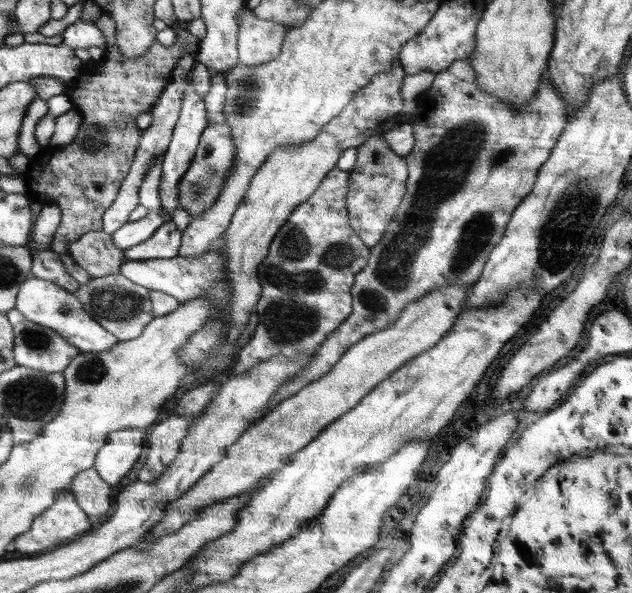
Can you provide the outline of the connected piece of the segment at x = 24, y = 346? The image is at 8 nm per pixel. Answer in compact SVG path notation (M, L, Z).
M15 308L6 313L8 321L13 328L13 357L18 366L40 370L42 372L60 372L62 373L66 366L76 358L81 350L68 343L63 337L52 328L44 327L40 324L33 323Z

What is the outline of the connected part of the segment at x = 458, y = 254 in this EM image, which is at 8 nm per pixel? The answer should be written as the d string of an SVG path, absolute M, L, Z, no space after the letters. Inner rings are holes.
M468 57L437 71L431 87L432 106L424 116L424 126L415 124L414 148L405 156L409 176L404 196L382 239L370 251L366 266L357 274L352 285L352 312L319 346L308 366L278 388L279 392L270 400L268 410L324 376L353 344L392 325L406 305L432 289L474 284L480 278L490 252L503 238L514 209L534 188L540 168L550 158L567 125L567 107L552 85L548 68L540 77L534 97L519 108L510 108L506 101L500 101L496 95L476 85L476 71Z

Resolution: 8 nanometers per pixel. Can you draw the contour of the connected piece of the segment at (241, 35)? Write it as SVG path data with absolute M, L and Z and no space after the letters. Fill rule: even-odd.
M248 7L238 12L237 52L239 65L254 68L274 60L281 52L288 25L272 20L262 20Z

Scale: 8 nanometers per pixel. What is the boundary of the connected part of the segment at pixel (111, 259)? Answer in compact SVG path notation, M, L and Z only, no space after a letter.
M104 231L87 232L79 240L67 244L68 254L91 278L118 274L126 260L124 251L118 251L111 238L111 234Z

